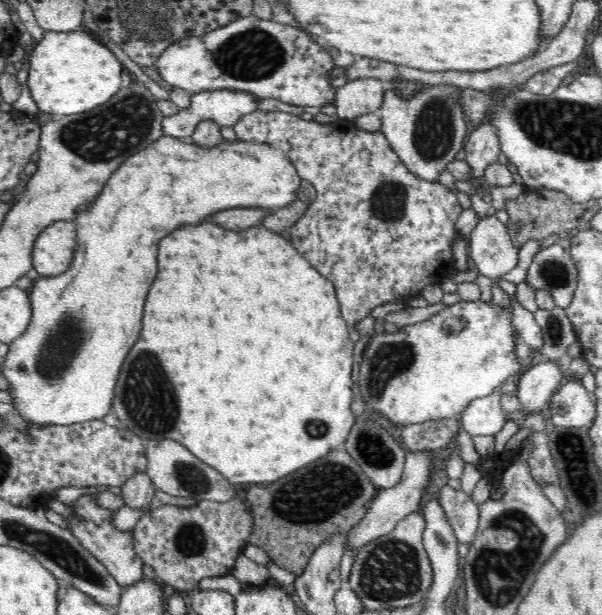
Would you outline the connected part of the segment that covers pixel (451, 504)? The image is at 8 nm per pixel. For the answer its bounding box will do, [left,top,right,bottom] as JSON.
[436,484,479,544]

